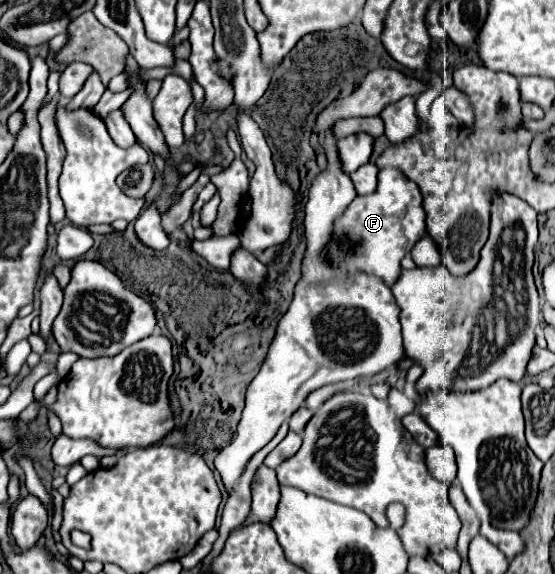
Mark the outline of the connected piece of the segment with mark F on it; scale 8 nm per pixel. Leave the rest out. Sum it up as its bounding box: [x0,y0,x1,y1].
[326,167,426,285]

